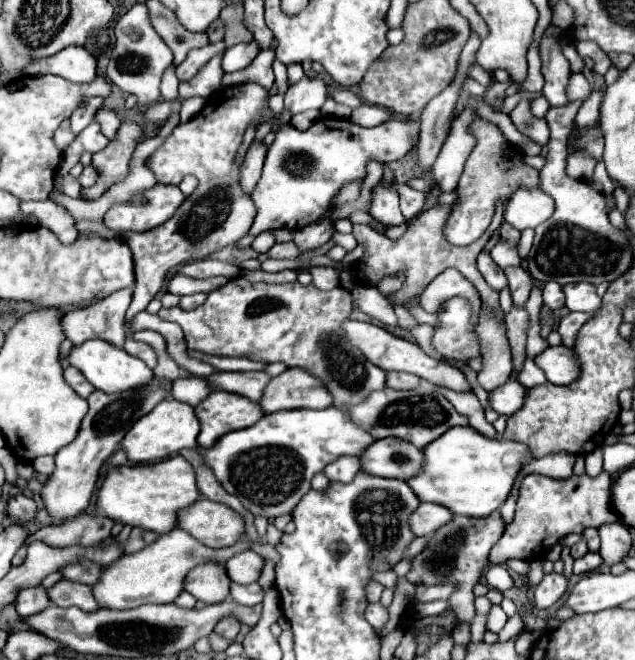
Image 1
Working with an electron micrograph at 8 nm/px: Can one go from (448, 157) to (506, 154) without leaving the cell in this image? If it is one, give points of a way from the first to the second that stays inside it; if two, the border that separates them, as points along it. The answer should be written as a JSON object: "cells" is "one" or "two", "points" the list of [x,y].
{"cells":"two","points":[[458,185],[466,161],[469,159],[470,153],[473,151],[475,143],[473,136],[471,136],[468,133],[468,129]]}

